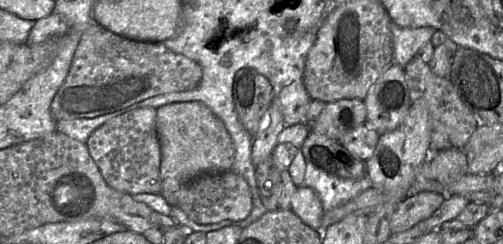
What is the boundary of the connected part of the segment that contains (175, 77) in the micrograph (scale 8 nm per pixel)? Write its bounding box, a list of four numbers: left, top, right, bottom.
[50,22,203,123]

